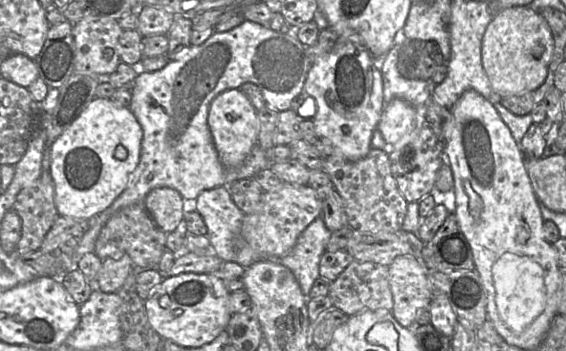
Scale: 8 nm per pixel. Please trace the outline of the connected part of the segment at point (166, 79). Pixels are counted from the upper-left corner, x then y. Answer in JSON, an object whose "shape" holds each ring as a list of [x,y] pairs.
{"shape":[[[245,19],[242,24],[229,31],[215,31],[201,45],[190,45],[180,53],[179,58],[170,60],[162,69],[140,72],[132,86],[129,106],[143,130],[140,160],[123,193],[106,210],[90,219],[89,228],[81,237],[72,255],[75,268],[82,256],[95,252],[96,240],[111,216],[123,208],[144,202],[148,193],[155,188],[170,187],[176,189],[184,200],[196,199],[195,210],[202,216],[207,226],[207,236],[214,254],[223,262],[234,261],[247,268],[260,260],[278,261],[289,269],[303,295],[308,298],[314,282],[320,277],[319,263],[323,253],[327,251],[331,233],[326,228],[322,217],[317,217],[300,234],[295,246],[287,255],[279,259],[265,259],[254,251],[241,236],[245,214],[233,202],[228,186],[240,179],[253,177],[257,172],[271,165],[267,160],[266,152],[256,144],[240,166],[234,169],[226,168],[219,159],[209,130],[208,110],[210,103],[218,94],[228,89],[240,88],[245,83],[254,83],[259,87],[267,107],[278,112],[290,109],[291,103],[304,88],[311,65],[306,55],[306,47],[297,38],[297,28],[290,28],[290,31],[284,33]]]}

